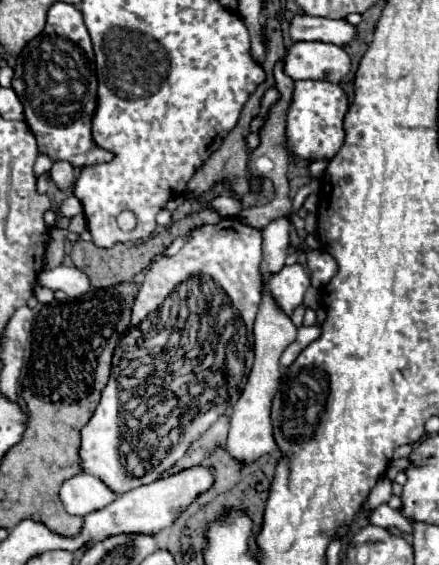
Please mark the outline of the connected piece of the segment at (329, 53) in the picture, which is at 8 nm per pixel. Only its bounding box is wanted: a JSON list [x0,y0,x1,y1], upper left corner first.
[283,43,349,83]

